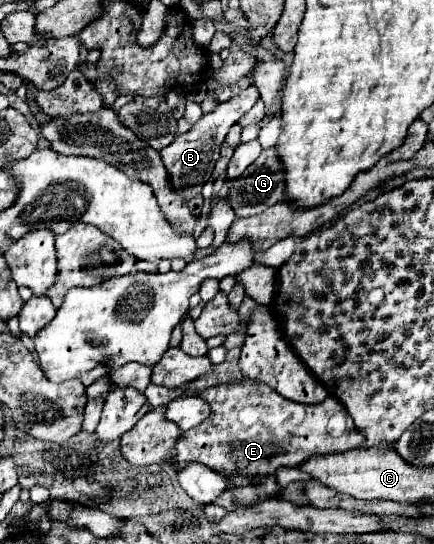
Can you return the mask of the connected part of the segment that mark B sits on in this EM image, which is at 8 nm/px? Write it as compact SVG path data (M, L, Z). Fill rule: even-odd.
M249 86L245 88L241 94L233 96L231 100L227 102L221 102L217 106L217 110L213 110L211 114L205 114L201 116L201 120L185 134L179 134L167 148L163 148L159 154L161 154L161 160L171 176L171 184L175 188L183 188L183 186L193 186L193 184L205 184L209 178L211 178L211 172L215 168L215 162L219 158L219 148L221 148L221 142L227 134L227 130L257 102L259 98L259 92L257 92L257 86Z

